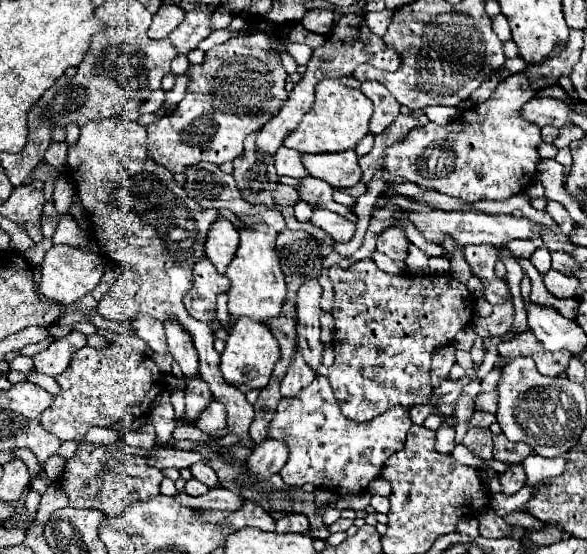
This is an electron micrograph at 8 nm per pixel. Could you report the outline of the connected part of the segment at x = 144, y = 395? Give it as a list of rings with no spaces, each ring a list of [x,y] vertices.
[[[121,344],[105,348],[81,348],[73,354],[69,368],[57,376],[61,392],[43,412],[41,424],[61,442],[81,442],[93,426],[113,426],[127,418],[141,418],[151,410],[153,400],[163,390],[163,374],[159,366],[145,354]]]

